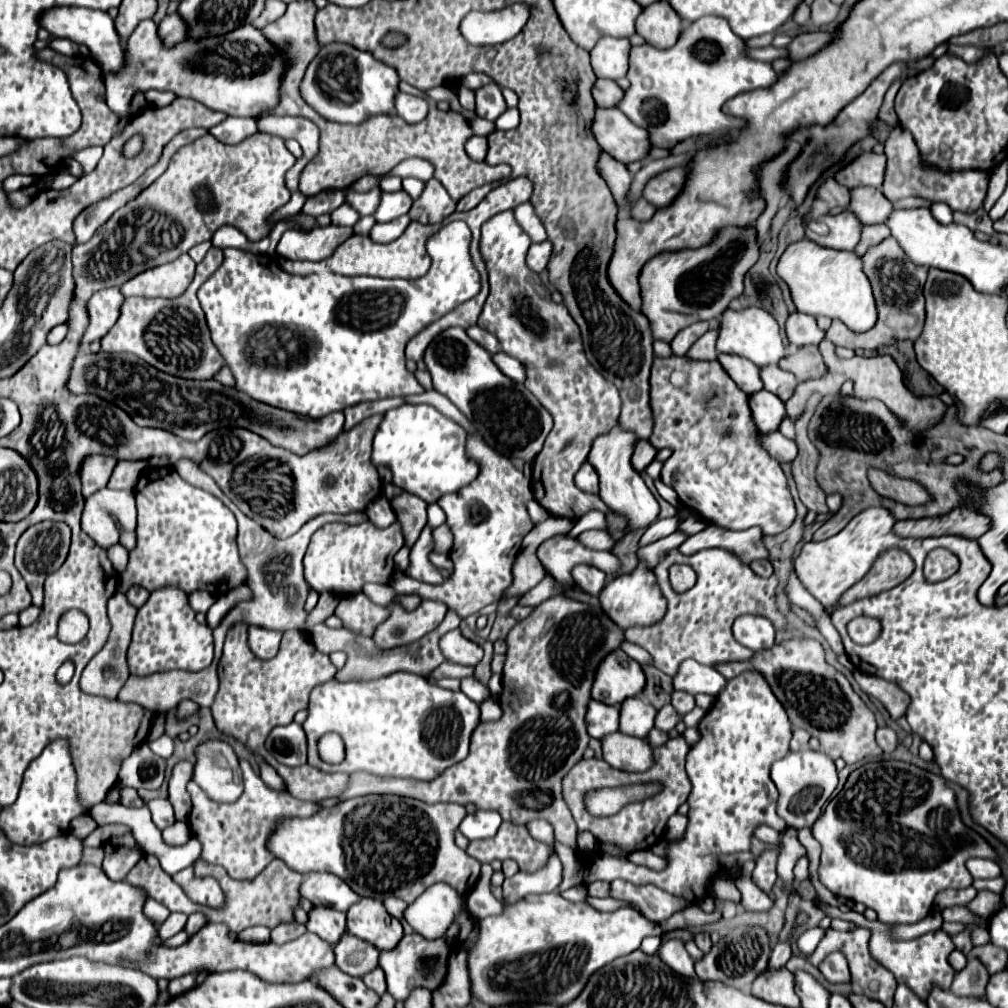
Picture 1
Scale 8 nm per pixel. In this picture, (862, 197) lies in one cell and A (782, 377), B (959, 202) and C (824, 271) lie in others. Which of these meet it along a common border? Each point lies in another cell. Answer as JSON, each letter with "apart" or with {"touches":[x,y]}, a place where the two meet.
{"A":"apart","B":{"touches":[885,195]},"C":"apart"}

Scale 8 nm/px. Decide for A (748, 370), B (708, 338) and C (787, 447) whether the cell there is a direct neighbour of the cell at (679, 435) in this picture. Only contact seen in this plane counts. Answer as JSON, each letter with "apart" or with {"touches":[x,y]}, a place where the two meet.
{"A":{"touches":[732,378]},"B":{"touches":[700,359]},"C":{"touches":[768,450]}}

